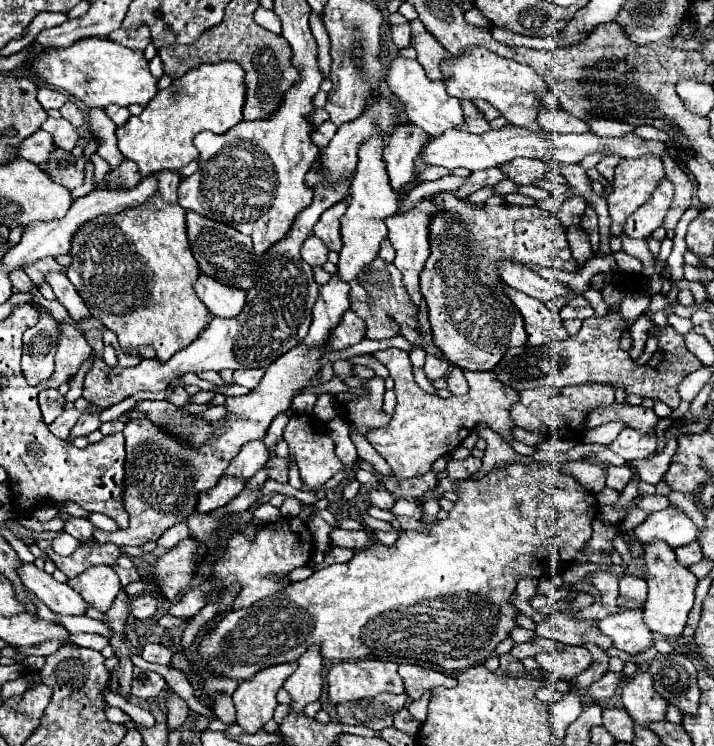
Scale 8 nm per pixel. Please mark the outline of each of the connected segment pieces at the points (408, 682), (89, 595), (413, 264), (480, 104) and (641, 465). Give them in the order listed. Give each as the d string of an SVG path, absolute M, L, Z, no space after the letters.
M400 664L398 674L402 676L406 692L412 700L420 700L424 692L428 692L430 688L436 688L436 686L446 686L446 688L456 686L456 678L446 676L432 668L416 666L416 664Z
M94 566L80 576L68 580L68 584L84 598L84 602L100 612L108 610L112 598L122 590L118 574L108 566Z
M420 200L412 210L404 212L404 214L390 216L388 222L386 222L386 226L388 226L388 240L390 240L390 244L396 250L394 264L402 272L404 286L406 286L406 290L412 296L412 300L414 300L416 306L422 300L422 294L418 290L418 278L420 278L424 262L426 262L428 254L430 254L430 248L428 248L428 224L430 224L430 216L434 214L434 210L440 210L440 208L434 206L434 204L430 204L428 200Z
M476 98L474 104L476 104L476 108L478 108L478 110L480 110L480 112L490 120L490 122L492 122L494 118L500 116L500 112L498 112L490 102L486 102L486 100L482 100L482 98Z
M666 438L666 448L656 456L656 458L644 458L644 460L636 460L640 478L648 484L658 484L664 476L664 472L668 470L670 458L676 452L676 440L674 438Z

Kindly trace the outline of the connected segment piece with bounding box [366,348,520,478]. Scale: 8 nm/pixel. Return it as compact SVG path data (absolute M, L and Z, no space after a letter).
M386 348L374 352L374 356L390 372L394 380L394 394L398 404L390 424L380 430L370 430L366 438L374 446L374 450L390 464L392 472L398 478L412 478L426 474L432 468L432 464L440 456L450 454L474 430L478 422L486 422L494 432L502 436L504 442L512 440L512 428L516 424L510 418L510 410L520 400L520 394L496 382L496 378L492 378L490 372L468 372L468 384L470 384L468 394L450 396L444 400L440 396L426 394L414 382L408 352L398 348Z

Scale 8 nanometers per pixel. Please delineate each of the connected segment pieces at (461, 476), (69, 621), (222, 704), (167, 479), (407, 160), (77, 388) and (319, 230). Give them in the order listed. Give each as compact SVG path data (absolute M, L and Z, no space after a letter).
M468 456L464 460L448 460L448 466L446 470L450 472L450 478L456 478L456 480L466 480L472 472L476 472L480 468L482 460L476 458L476 456Z
M54 614L56 620L60 624L64 624L70 632L78 634L78 632L94 632L94 634L102 634L106 638L110 638L110 630L102 626L102 622L92 620L88 616L62 616L62 614Z
M216 696L216 706L214 706L214 714L220 720L227 724L235 723L234 714L236 713L234 702L230 696Z
M352 310L344 314L340 326L336 326L336 334L332 334L332 342L324 346L324 350L312 350L312 354L300 354L300 346L294 346L288 354L280 356L272 362L262 378L262 382L246 396L228 398L226 408L228 414L216 422L216 438L208 442L208 446L200 446L196 454L188 454L176 438L168 438L168 434L160 434L146 418L130 418L122 430L126 438L126 492L124 492L124 506L130 514L130 528L104 532L96 530L96 540L100 544L116 544L124 546L144 546L148 540L158 540L170 526L186 520L196 506L196 498L202 490L216 486L224 468L232 462L232 458L240 452L240 448L250 442L264 438L272 418L284 412L294 394L310 384L320 370L318 358L326 350L342 350L352 344L358 344L366 334L366 324L360 316Z
M414 124L396 126L388 144L384 146L382 160L386 164L386 172L390 178L390 186L396 194L404 192L408 184L416 180L416 158L420 154L420 146L426 142L428 134Z
M89 357L82 363L77 374L69 381L70 389L65 396L67 402L74 403L77 399L82 397L84 378L91 365L92 360L90 360Z
M336 202L332 208L328 208L320 220L316 222L313 233L326 242L328 250L342 250L342 234L340 234L340 216L346 212L346 204L344 202Z

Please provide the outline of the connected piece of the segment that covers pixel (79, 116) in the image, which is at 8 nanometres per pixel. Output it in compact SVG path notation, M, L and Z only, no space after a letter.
M70 100L60 108L60 114L62 114L72 126L76 126L76 128L84 124L84 112L82 112L74 102L70 102Z

